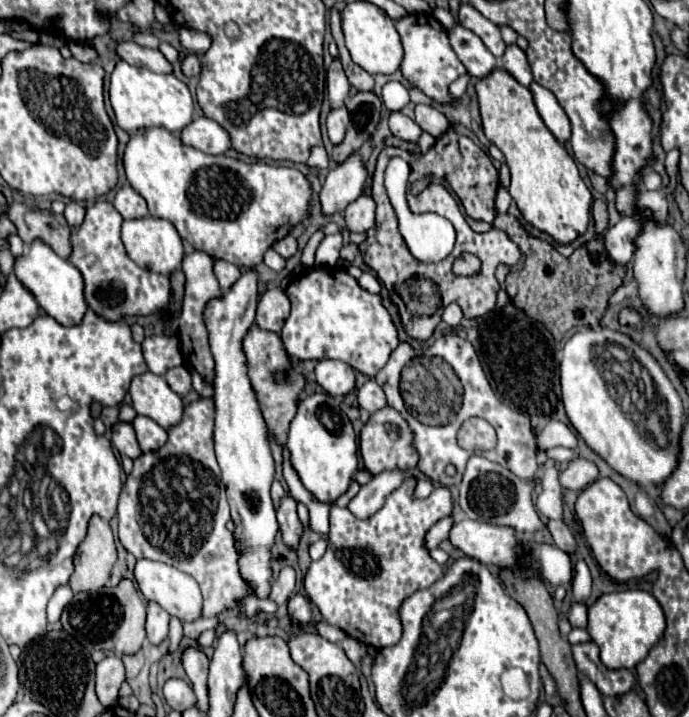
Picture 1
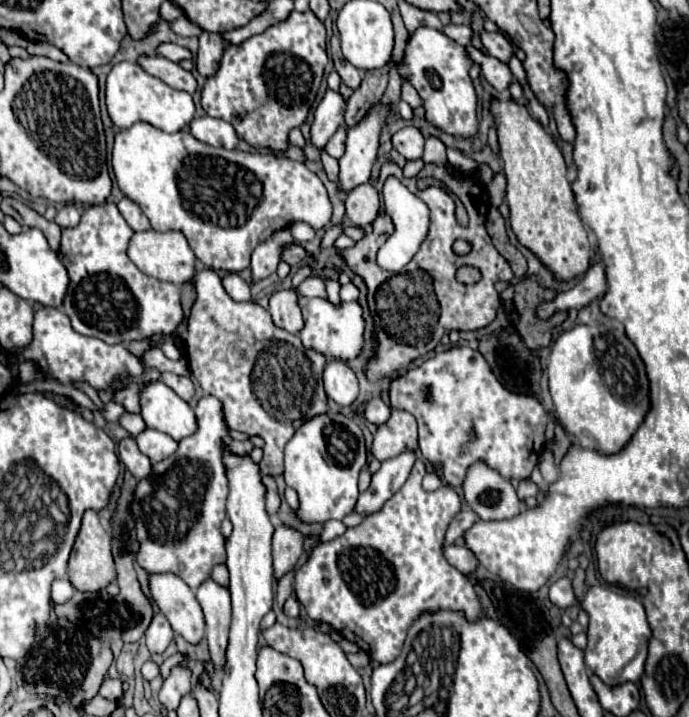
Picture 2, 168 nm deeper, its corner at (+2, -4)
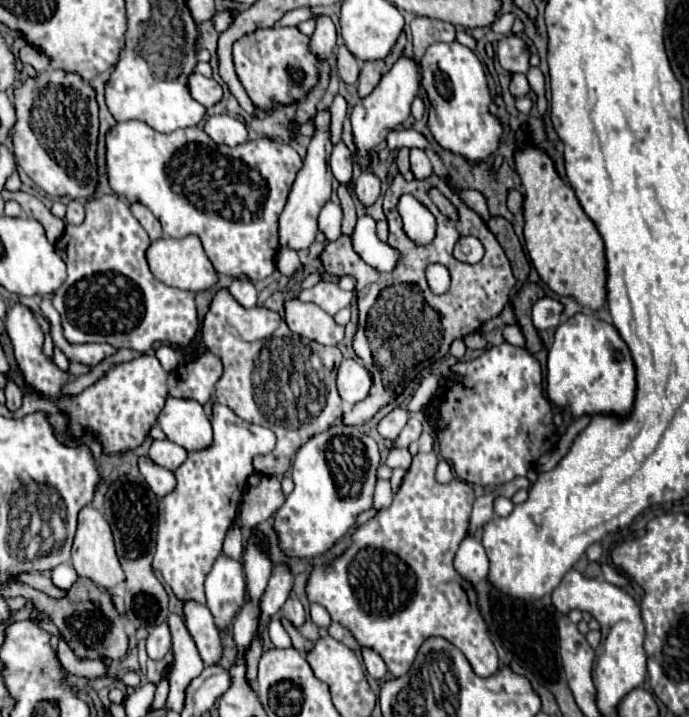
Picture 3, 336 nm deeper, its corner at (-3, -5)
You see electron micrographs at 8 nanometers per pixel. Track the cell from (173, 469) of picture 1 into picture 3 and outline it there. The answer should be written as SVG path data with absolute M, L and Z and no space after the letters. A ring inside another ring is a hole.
M214 404L210 422L214 430L212 444L188 452L186 462L174 472L176 488L158 500L158 536L152 568L170 584L178 600L204 602L204 578L220 556L224 536L234 524L248 474L254 470L252 460L258 454L272 452L276 446L276 436L270 428L238 418L224 404Z

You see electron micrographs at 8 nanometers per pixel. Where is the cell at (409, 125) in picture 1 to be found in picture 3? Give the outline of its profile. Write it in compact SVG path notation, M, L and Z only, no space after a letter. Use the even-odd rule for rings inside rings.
M418 148L410 150L410 166L416 178L428 178L432 174L432 164L424 154L424 150L418 150Z

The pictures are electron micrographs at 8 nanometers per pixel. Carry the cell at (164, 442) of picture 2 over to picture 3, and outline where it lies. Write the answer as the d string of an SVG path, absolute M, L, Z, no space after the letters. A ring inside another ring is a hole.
M154 440L148 454L158 466L166 470L176 470L186 460L186 450L170 440Z

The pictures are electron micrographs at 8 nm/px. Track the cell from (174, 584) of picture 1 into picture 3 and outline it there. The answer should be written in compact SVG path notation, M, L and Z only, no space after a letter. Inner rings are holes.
M194 600L184 602L184 624L190 632L190 636L196 642L196 648L204 660L206 666L216 664L222 654L220 644L220 632L214 626L214 618L210 610L204 604L198 604Z

